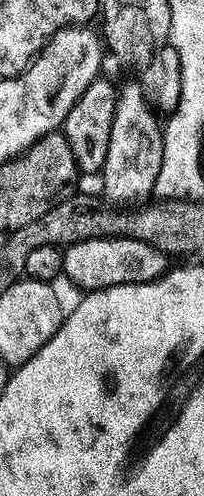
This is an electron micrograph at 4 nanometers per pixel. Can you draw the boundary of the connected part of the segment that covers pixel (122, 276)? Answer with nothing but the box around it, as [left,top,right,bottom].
[63,236,169,292]

